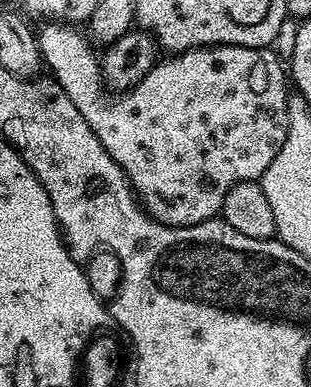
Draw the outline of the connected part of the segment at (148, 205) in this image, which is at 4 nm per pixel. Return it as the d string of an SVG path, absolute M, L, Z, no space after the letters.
M46 22L41 25L42 29L37 29L36 39L38 41L38 50L42 54L45 67L54 71L57 87L65 92L66 97L80 110L84 122L96 134L96 138L108 150L108 154L124 170L124 174L130 180L130 187L134 189L134 195L138 197L139 204L149 214L152 219L161 224L166 224L170 228L183 228L199 224L205 220L215 219L221 213L222 202L228 190L232 190L234 184L239 184L245 180L258 180L272 166L272 158L280 154L280 146L284 146L284 138L288 134L290 119L288 118L288 106L290 105L291 93L286 92L288 88L288 72L278 61L278 56L273 51L273 47L249 48L248 46L224 46L217 44L215 48L189 48L187 52L180 52L171 55L170 60L155 63L146 77L140 81L134 88L127 88L125 92L111 94L104 87L102 79L102 66L99 53L94 53L91 41L85 35L82 36L77 31L77 27L71 26L65 22Z

